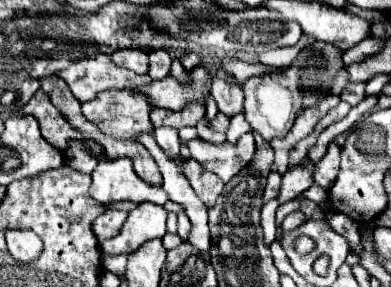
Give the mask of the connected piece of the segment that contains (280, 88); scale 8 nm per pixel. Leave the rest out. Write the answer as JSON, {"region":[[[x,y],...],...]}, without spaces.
{"region":[[[324,44],[322,50],[318,50],[314,46],[302,50],[298,60],[294,60],[292,66],[288,66],[282,76],[250,78],[242,86],[244,94],[246,94],[246,102],[244,102],[246,122],[250,124],[250,128],[254,132],[262,134],[262,138],[266,142],[270,142],[272,138],[284,138],[290,132],[290,128],[294,124],[294,118],[300,110],[316,106],[326,96],[330,96],[328,90],[330,90],[332,80],[334,80],[334,76],[338,74],[340,68],[344,68],[342,52],[336,46]]]}

